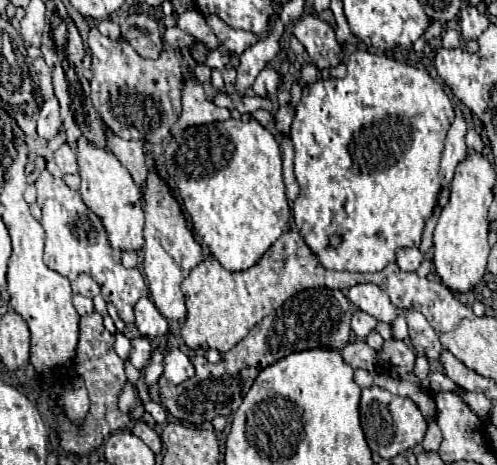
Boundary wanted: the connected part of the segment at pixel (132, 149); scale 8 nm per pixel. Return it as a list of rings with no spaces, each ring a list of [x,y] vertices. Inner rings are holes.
[[[104,127],[108,149],[120,159],[120,163],[130,171],[134,183],[142,189],[146,185],[148,167],[144,161],[144,141],[124,141],[114,135],[108,127]]]

